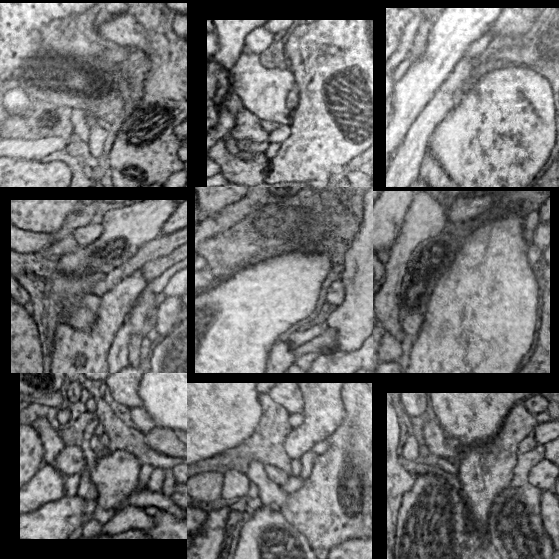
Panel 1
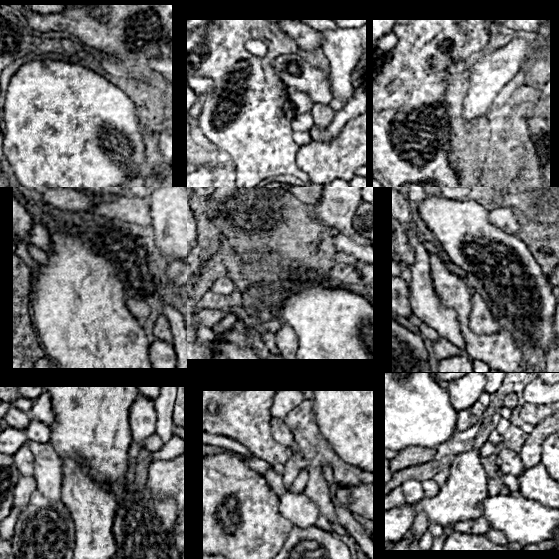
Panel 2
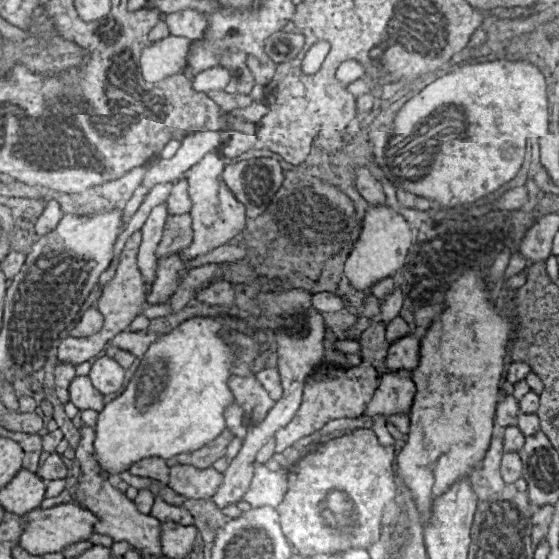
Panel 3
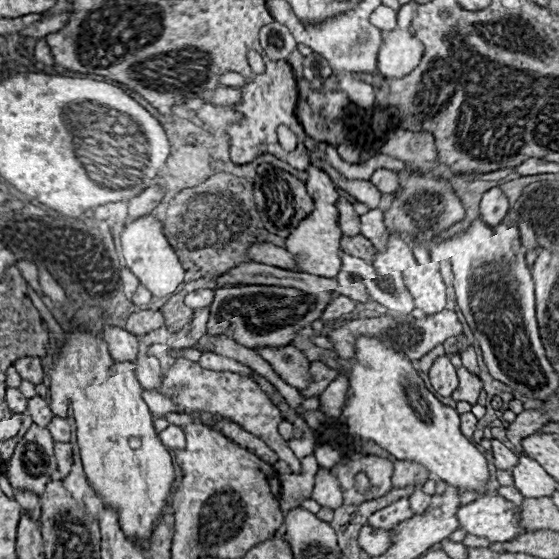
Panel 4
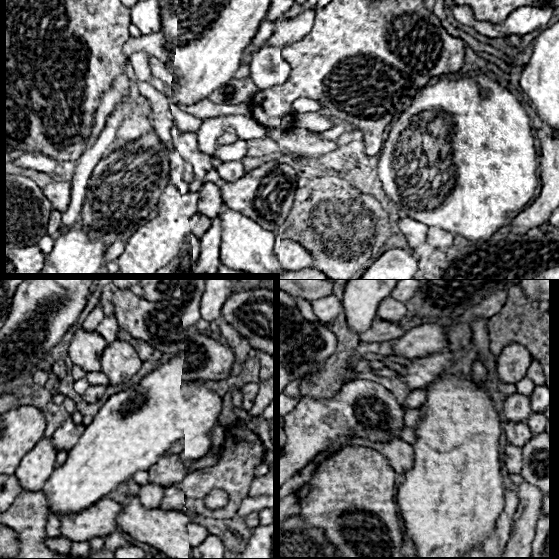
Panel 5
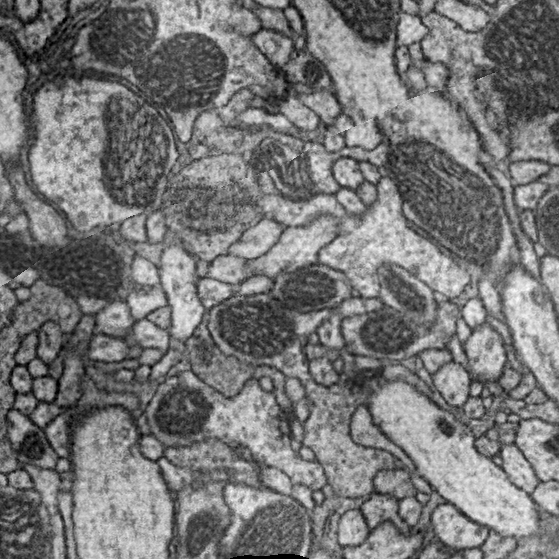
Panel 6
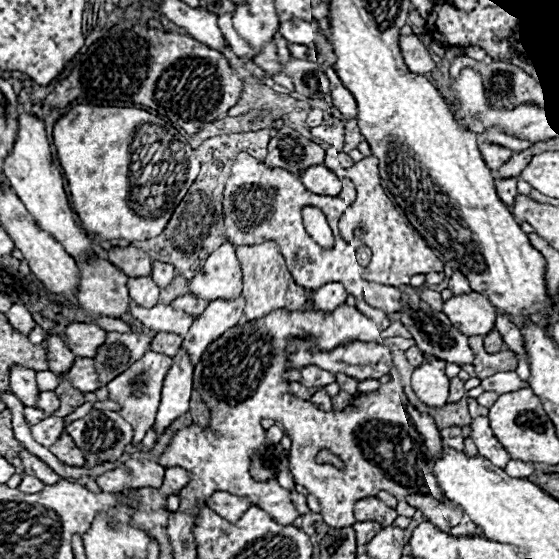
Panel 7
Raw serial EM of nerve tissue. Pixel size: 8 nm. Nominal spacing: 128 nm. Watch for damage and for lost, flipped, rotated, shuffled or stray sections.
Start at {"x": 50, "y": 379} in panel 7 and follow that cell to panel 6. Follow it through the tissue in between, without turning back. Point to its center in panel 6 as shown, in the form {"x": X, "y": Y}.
{"x": 38, "y": 369}

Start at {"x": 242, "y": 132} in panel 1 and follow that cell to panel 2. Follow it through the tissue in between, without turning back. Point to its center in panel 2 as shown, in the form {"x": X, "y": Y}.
{"x": 322, "y": 115}

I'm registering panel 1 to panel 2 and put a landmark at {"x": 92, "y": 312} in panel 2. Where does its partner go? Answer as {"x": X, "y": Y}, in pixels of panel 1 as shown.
{"x": 469, "y": 333}

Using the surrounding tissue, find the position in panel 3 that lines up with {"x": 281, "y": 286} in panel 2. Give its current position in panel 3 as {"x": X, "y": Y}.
{"x": 265, "y": 300}

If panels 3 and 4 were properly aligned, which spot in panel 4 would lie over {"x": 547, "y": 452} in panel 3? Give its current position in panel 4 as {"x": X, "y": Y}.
{"x": 23, "y": 448}

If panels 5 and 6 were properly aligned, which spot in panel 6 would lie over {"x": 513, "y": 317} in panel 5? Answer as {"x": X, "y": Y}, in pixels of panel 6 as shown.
{"x": 46, "y": 302}

